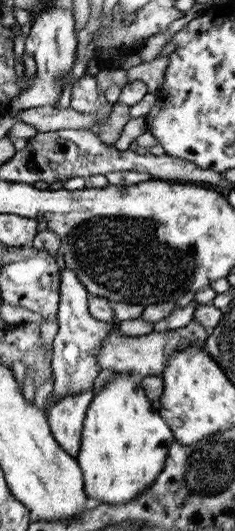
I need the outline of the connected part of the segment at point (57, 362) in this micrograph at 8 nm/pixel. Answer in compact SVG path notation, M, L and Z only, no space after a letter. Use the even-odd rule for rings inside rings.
M67 267L60 273L59 305L57 320L59 332L53 341L53 355L51 360L52 375L54 375L53 394L55 402L67 396L83 392L93 387L101 367L97 365L97 354L109 333L117 329L112 323L105 323L94 319L87 306L87 288L77 279L77 275Z

